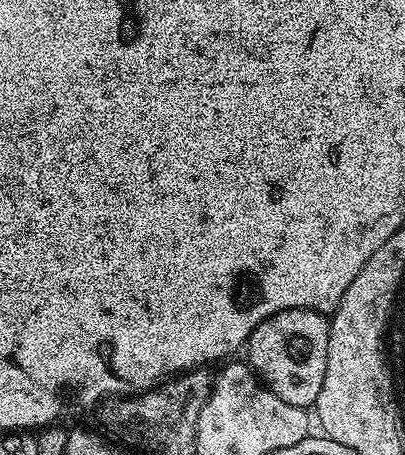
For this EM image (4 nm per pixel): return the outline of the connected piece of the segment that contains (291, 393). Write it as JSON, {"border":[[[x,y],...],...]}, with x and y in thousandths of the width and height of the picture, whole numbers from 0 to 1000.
{"border":[[[694,677],[667,699],[635,710],[610,754],[610,796],[637,833],[674,859],[689,879],[756,897],[770,895],[798,853],[798,826],[807,818],[807,756],[812,754],[815,701],[783,677]]]}

